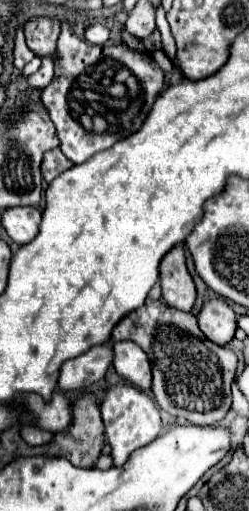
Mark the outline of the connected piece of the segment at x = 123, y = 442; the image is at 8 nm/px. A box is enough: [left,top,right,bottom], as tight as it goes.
[101,385,161,467]

